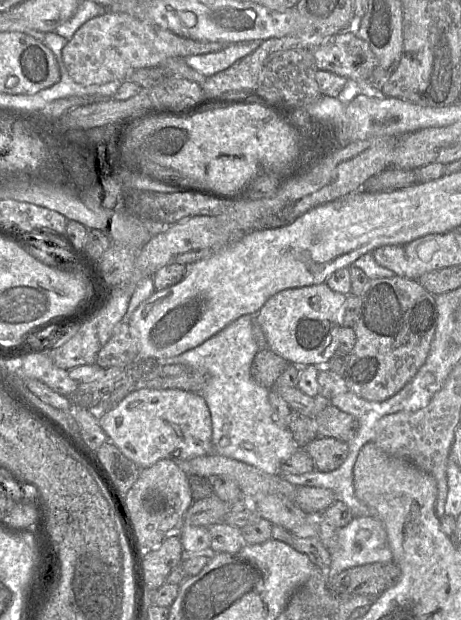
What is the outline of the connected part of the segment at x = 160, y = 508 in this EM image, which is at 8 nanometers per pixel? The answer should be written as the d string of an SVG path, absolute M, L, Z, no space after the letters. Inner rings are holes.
M161 459L141 469L138 480L123 499L144 552L154 549L166 536L179 530L183 515L194 502L188 475L173 459Z

